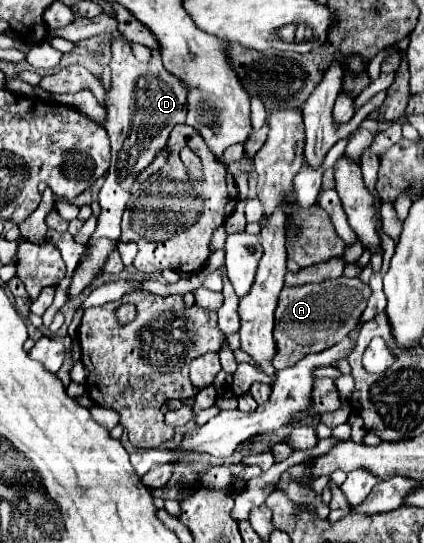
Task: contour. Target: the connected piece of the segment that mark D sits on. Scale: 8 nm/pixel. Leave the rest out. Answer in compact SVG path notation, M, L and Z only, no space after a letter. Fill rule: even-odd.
M113 41L113 57L111 57L113 83L107 91L107 121L103 127L111 139L111 167L107 171L105 183L99 191L101 213L97 219L97 229L85 245L85 253L81 255L79 265L71 275L71 285L67 289L69 301L83 295L83 291L97 279L103 271L109 253L117 247L121 235L121 217L125 213L125 205L131 197L131 187L137 183L137 175L153 163L161 149L165 149L169 133L175 125L185 123L187 117L187 87L171 75L163 63L159 51L153 51L151 63L137 63L133 59L131 47L125 41Z

